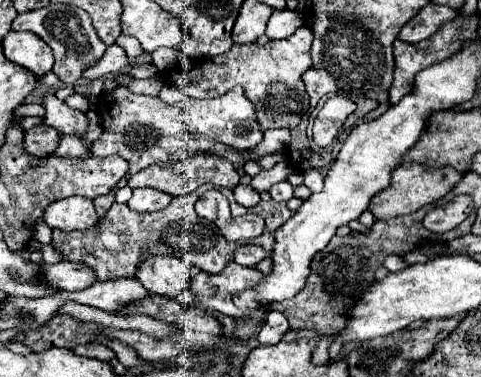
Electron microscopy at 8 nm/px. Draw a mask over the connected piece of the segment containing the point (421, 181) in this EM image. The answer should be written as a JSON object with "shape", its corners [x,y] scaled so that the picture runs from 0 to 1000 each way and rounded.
{"shape":[[[836,432],[815,459],[815,485],[798,507],[790,507],[773,523],[773,538],[765,554],[778,565],[782,581],[811,581],[811,576],[827,576],[827,570],[848,570],[848,565],[861,565],[894,538],[906,538],[923,517],[931,517],[944,501],[948,480],[956,480],[956,475],[960,475],[960,464],[948,459],[948,448],[931,448],[931,438],[923,448],[890,448],[886,438]]]}

